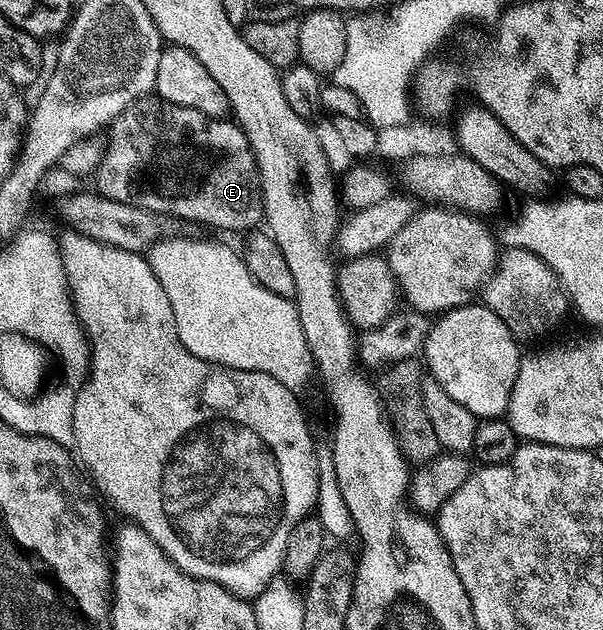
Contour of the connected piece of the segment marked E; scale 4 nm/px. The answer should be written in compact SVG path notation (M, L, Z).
M149 95L136 101L130 108L113 119L106 136L108 138L108 150L100 163L100 168L94 174L96 185L100 188L96 188L99 196L118 203L142 207L146 211L167 213L170 217L181 217L182 220L191 221L200 227L209 225L212 229L248 229L247 231L252 231L261 224L264 216L264 195L260 190L260 171L256 166L254 151L235 120L225 119L224 117L211 117L197 109L175 105L169 101L163 101L161 97Z

